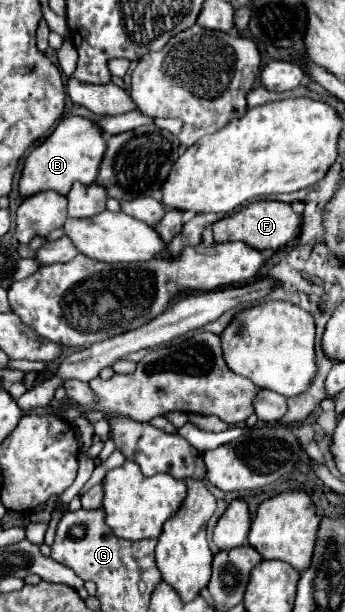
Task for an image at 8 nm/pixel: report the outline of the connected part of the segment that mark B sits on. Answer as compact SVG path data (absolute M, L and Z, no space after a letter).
M80 116L62 118L54 128L54 132L26 156L22 166L22 176L18 182L20 198L28 198L32 194L38 194L40 190L42 192L54 190L66 196L74 182L92 184L98 174L104 150L106 150L106 140L102 138L100 128L92 120Z

